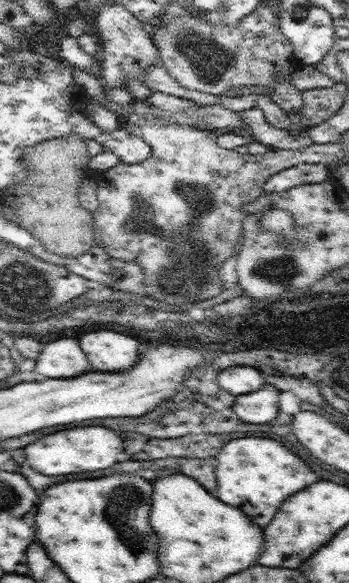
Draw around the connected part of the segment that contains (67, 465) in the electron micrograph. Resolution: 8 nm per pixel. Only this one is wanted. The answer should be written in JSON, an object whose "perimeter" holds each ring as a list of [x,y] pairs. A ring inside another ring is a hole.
{"perimeter":[[[85,426],[85,428],[69,428],[63,432],[49,434],[25,448],[25,458],[31,468],[47,476],[59,474],[77,474],[77,472],[91,472],[103,470],[119,462],[119,454],[123,452],[121,436],[105,426]]]}

